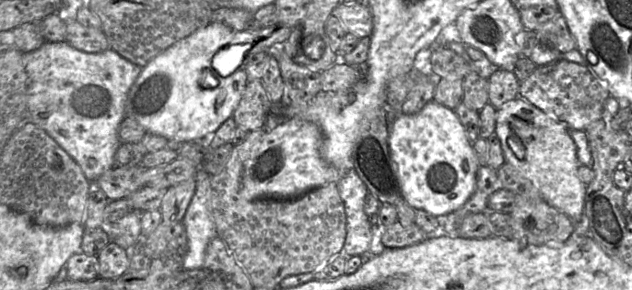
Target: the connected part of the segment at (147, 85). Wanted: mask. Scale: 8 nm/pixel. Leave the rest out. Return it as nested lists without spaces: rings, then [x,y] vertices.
[[[210,22],[191,35],[175,42],[149,61],[131,86],[125,102],[125,117],[137,121],[147,132],[165,137],[173,143],[183,143],[211,137],[231,118],[248,84],[244,67],[222,77],[212,69],[212,59],[222,48],[230,46],[237,31],[220,22]]]

